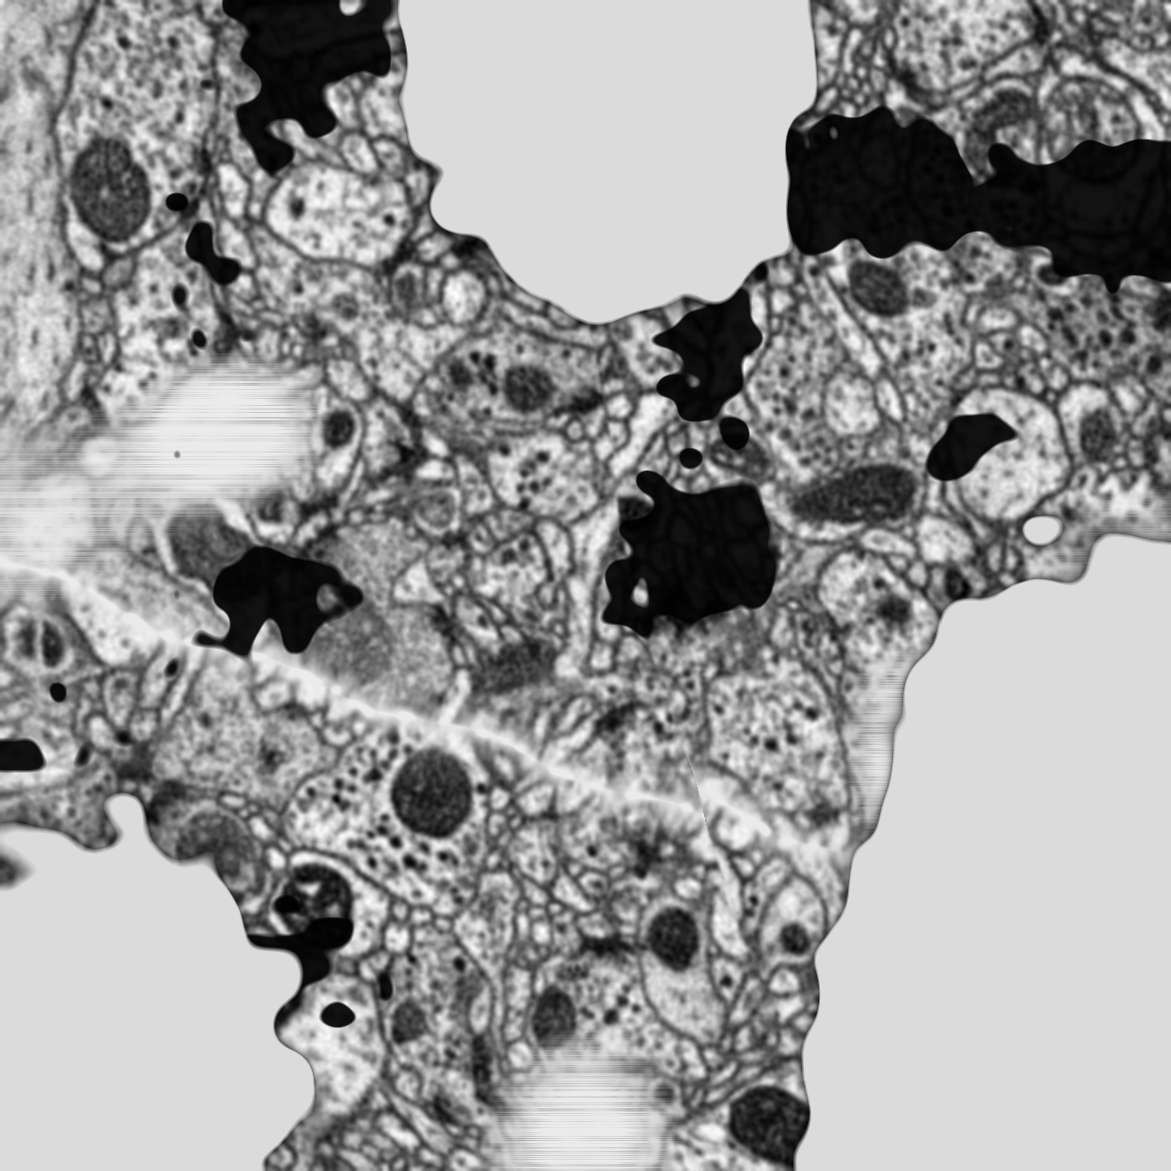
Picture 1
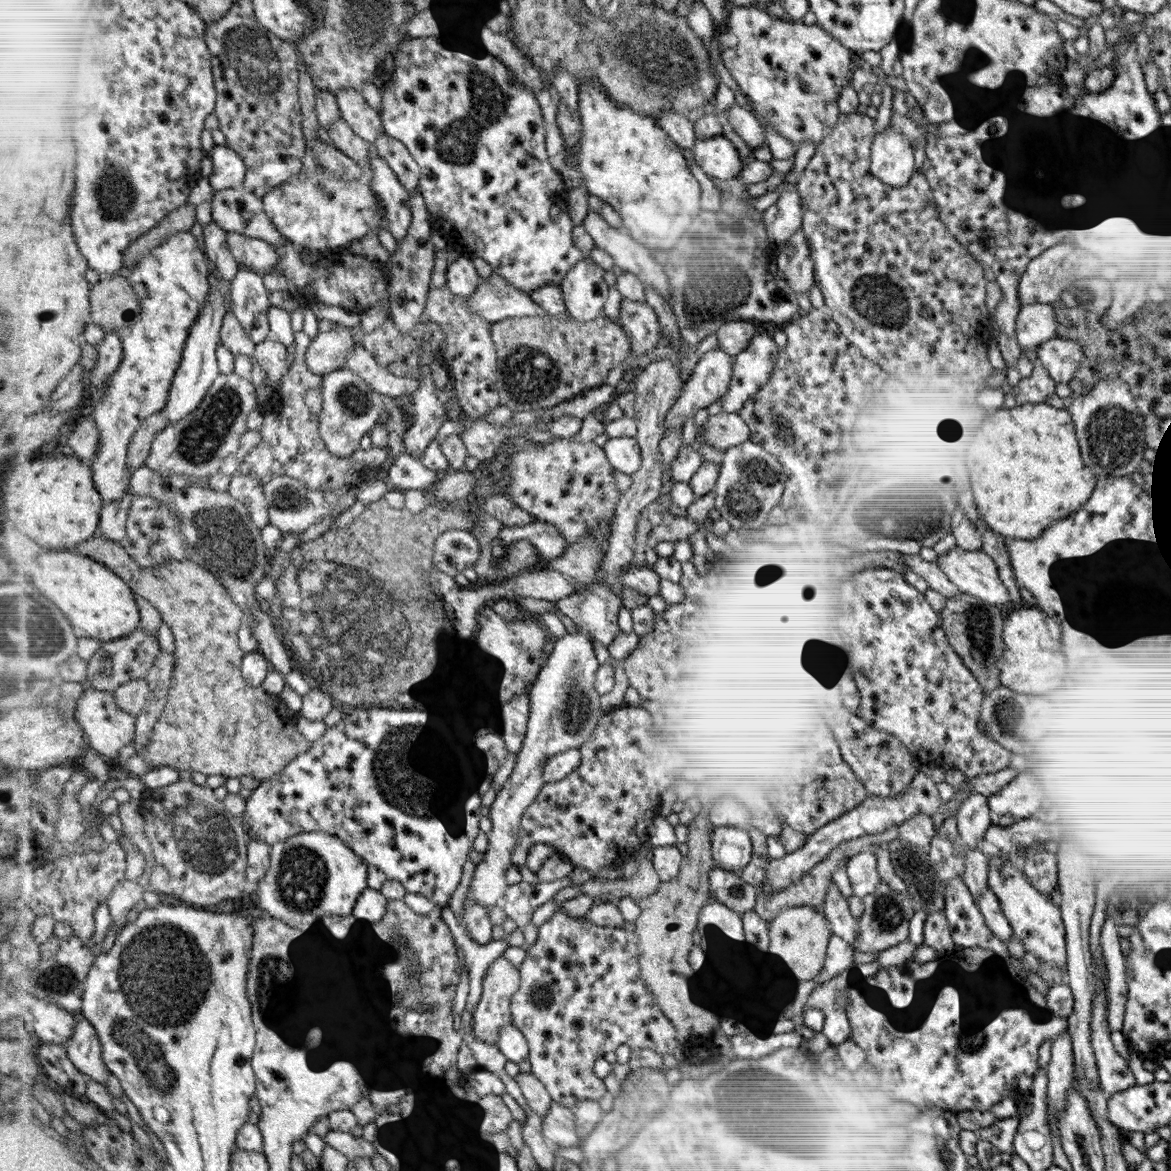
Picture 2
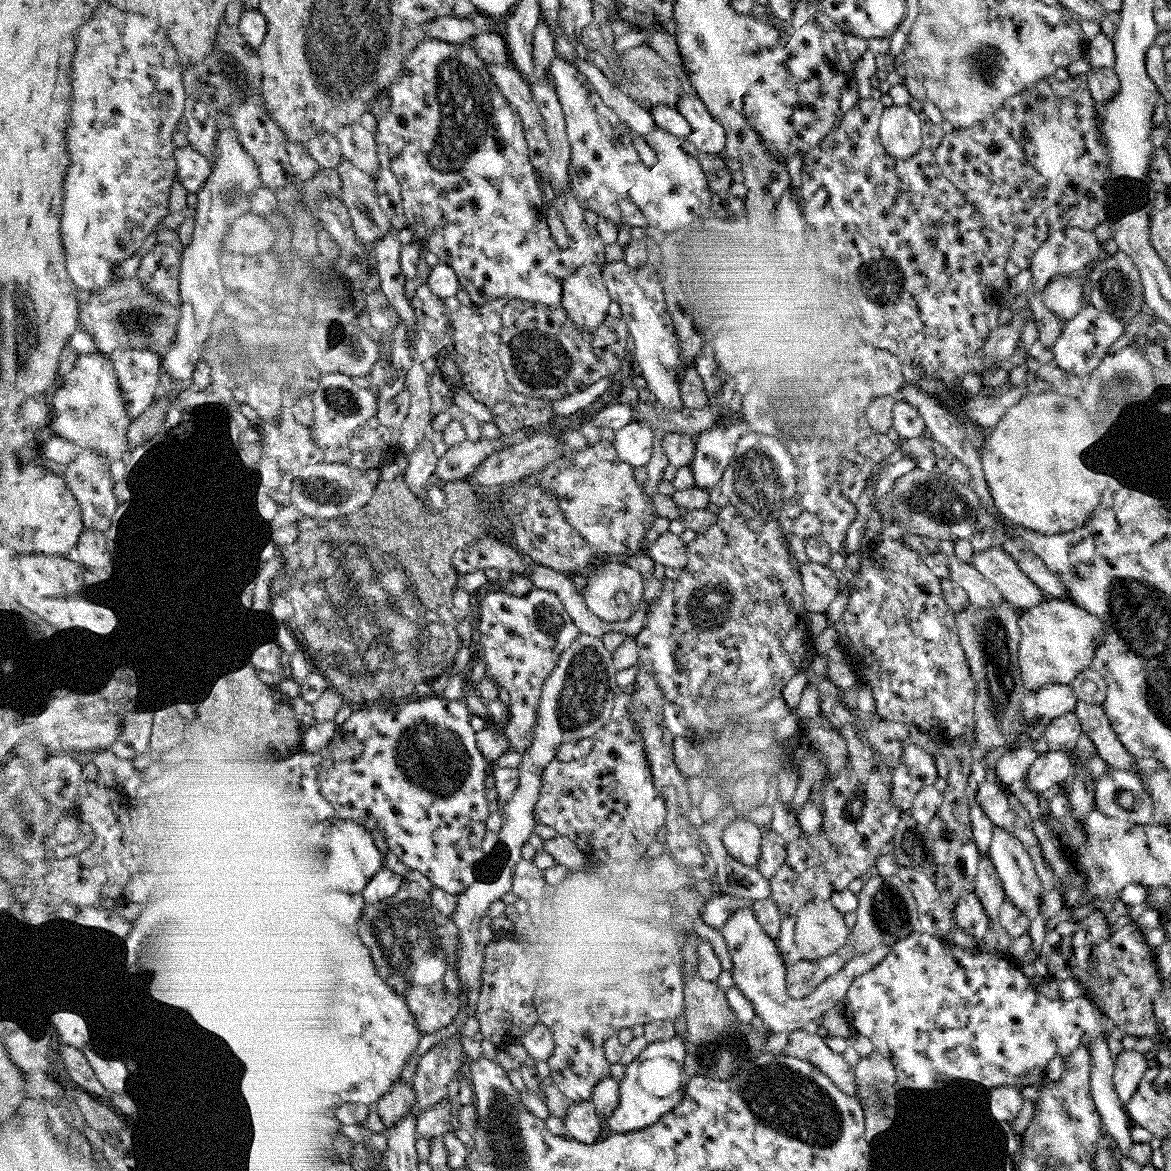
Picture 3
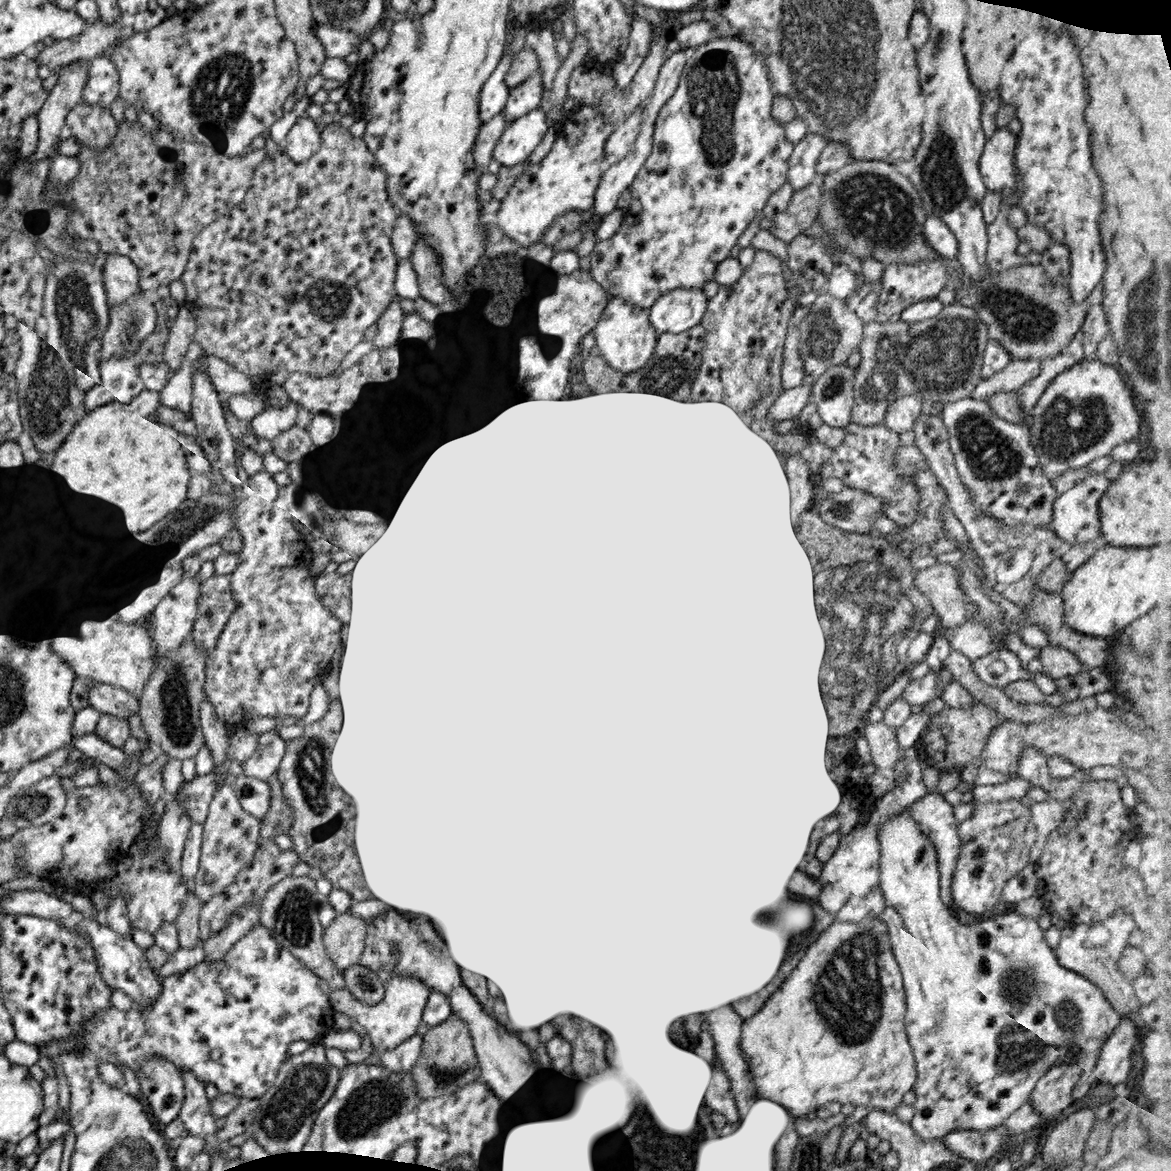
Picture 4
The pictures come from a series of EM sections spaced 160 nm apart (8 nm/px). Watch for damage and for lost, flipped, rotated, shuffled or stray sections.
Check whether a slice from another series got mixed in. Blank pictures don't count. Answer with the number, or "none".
none

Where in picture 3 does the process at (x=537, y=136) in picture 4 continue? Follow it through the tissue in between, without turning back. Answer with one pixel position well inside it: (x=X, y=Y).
(x=708, y=134)

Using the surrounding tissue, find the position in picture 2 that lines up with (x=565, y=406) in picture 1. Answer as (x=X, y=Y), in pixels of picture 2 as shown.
(x=571, y=394)

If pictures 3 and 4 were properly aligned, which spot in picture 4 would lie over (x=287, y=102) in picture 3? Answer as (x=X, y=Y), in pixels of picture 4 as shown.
(x=883, y=99)

